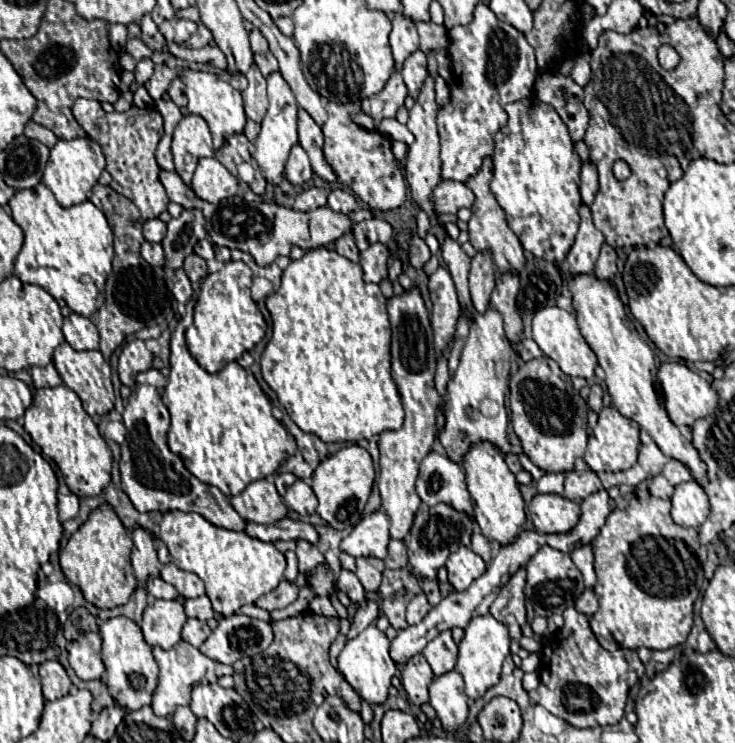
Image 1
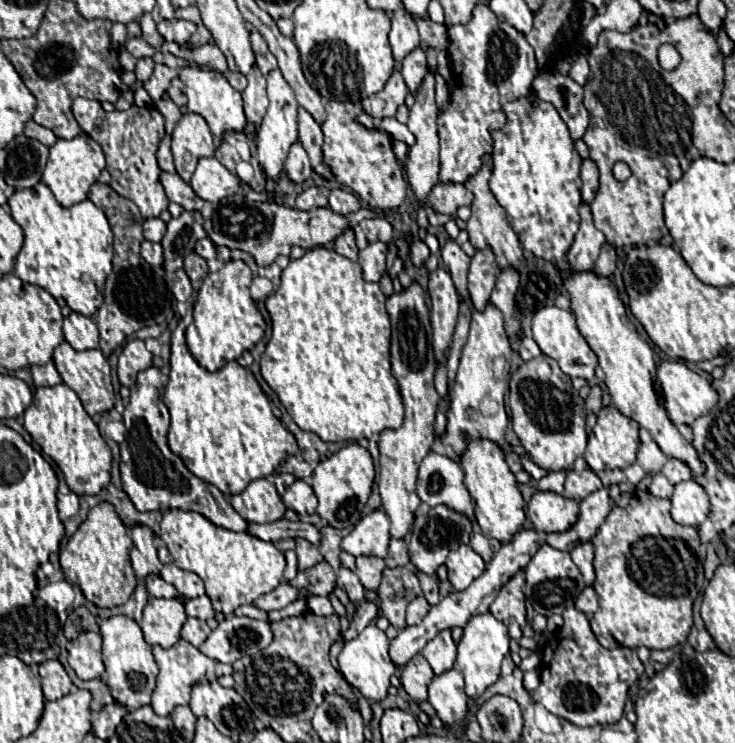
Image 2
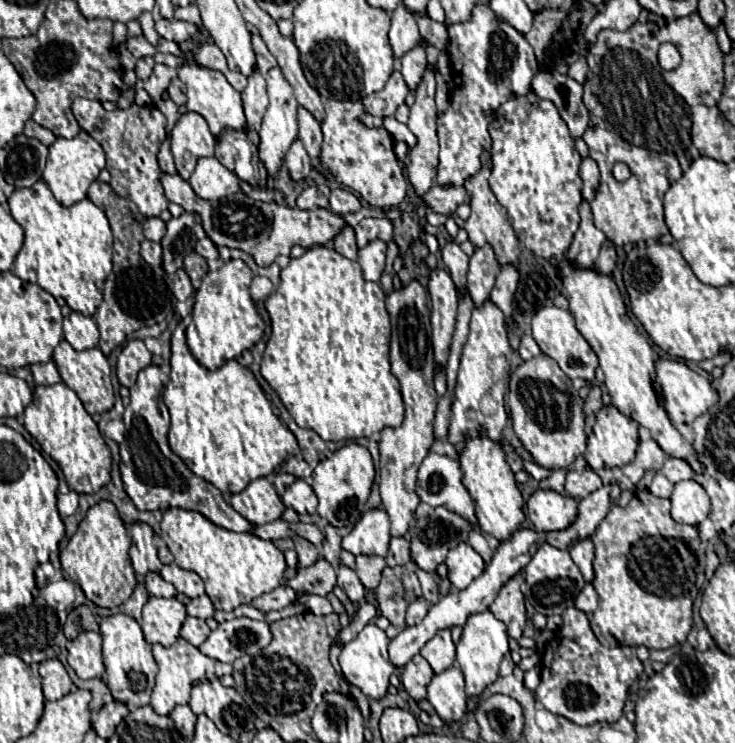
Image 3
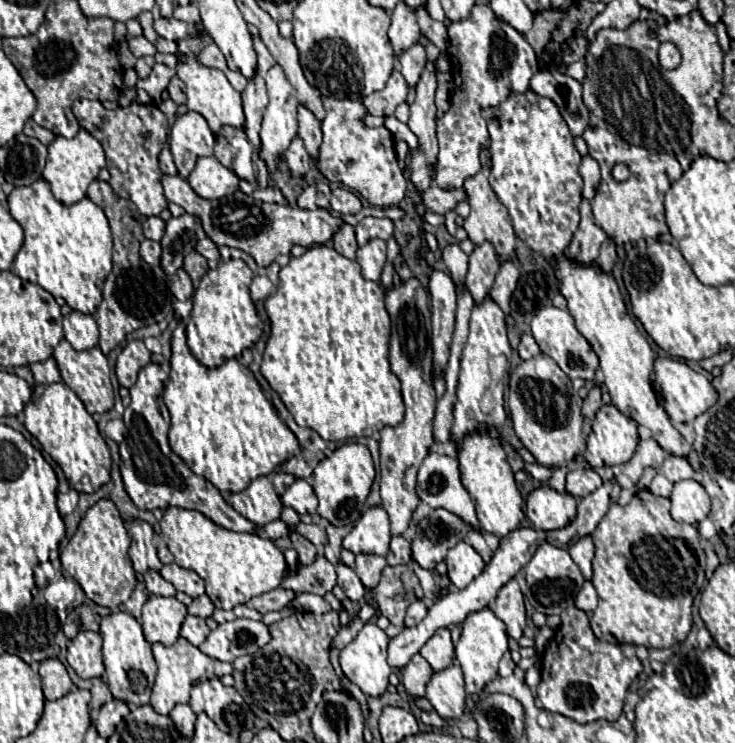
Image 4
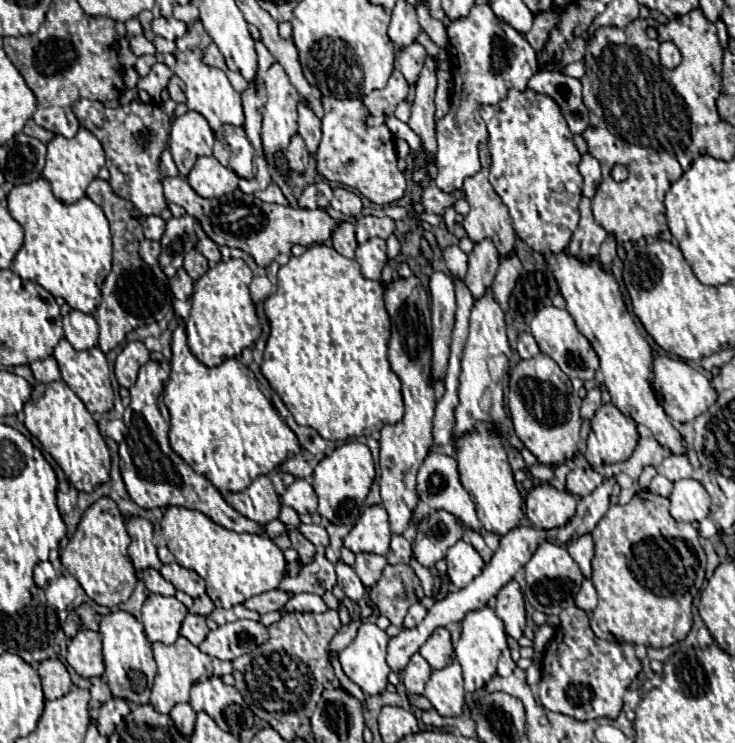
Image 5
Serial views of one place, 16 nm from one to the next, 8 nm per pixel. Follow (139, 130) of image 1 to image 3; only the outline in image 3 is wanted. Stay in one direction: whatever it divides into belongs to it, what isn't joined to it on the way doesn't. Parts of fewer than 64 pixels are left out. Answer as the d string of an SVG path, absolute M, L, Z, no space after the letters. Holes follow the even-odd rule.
M76 98L72 104L72 112L78 124L96 138L106 152L106 168L112 176L112 190L132 200L142 216L160 216L162 210L168 208L168 200L164 196L164 188L160 184L162 170L158 166L158 152L162 142L166 140L166 116L156 106L138 106L136 102L124 110L104 110L98 100Z

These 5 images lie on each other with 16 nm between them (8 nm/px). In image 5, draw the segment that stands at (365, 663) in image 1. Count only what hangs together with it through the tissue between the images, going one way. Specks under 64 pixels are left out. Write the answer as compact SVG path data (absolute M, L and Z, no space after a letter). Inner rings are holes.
M366 620L358 628L352 644L338 656L346 676L356 682L364 694L378 694L388 684L390 668L386 664L386 644L388 634Z

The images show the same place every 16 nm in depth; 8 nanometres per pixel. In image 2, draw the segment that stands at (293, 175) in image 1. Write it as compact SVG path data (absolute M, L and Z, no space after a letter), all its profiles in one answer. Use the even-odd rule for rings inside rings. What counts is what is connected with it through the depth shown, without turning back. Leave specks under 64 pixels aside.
M294 142L292 148L288 150L288 158L286 158L286 170L288 170L288 176L292 182L296 184L302 184L310 178L310 172L312 172L312 166L310 166L310 158L306 154L306 150L302 148L302 142Z

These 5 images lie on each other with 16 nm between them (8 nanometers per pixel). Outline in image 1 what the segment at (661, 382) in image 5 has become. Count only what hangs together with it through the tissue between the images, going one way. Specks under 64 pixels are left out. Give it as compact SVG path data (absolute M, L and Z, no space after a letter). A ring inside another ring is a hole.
M662 362L658 368L656 384L662 390L662 398L664 398L664 406L668 410L668 416L676 426L692 426L698 418L708 416L718 404L718 394L710 386L710 382L704 380L702 376L698 376L696 372L692 372L682 362Z

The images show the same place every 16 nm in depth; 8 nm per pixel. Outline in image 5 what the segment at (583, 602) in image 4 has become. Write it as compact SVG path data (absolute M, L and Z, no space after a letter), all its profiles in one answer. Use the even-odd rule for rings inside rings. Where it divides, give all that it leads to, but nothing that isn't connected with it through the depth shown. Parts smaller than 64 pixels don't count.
M584 578L582 580L582 588L576 594L576 606L582 608L582 610L586 610L590 614L596 608L596 598L598 596L596 596L596 588L594 588L592 580L590 578Z

